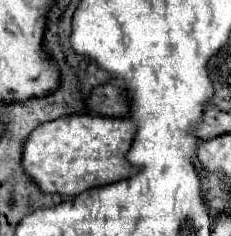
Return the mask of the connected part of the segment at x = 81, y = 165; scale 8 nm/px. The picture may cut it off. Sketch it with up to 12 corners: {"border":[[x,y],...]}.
{"border":[[63,115],[23,149],[25,173],[75,197],[137,173],[129,119]]}

